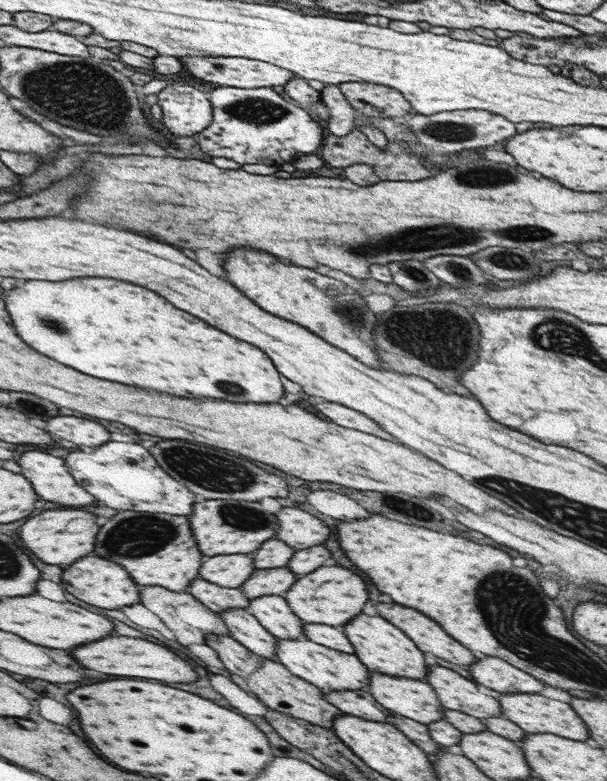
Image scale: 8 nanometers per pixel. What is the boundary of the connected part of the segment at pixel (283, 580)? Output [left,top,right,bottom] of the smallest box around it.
[242,568,294,599]

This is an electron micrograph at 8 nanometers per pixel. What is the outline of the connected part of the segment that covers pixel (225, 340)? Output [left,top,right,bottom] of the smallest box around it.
[6,278,284,404]

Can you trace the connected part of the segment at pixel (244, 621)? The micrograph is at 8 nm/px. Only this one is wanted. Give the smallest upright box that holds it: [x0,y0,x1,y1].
[222,610,278,660]

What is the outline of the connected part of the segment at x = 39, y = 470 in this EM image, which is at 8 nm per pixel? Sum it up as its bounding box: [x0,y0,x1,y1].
[18,452,96,508]

